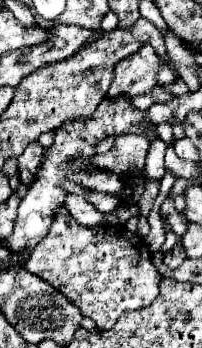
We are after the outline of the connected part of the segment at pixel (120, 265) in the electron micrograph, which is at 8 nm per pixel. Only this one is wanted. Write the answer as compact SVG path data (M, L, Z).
M66 206L54 212L48 236L34 248L24 268L80 306L82 314L92 318L100 330L110 330L126 310L146 308L158 296L160 272L152 264L152 252L146 240L124 226L82 226Z

